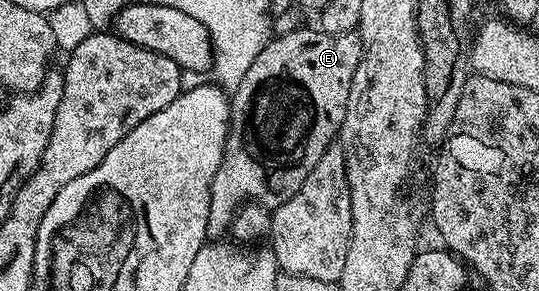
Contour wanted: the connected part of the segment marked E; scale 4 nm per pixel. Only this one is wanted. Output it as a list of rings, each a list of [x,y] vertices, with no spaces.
[[[301,27],[289,34],[273,36],[266,47],[262,47],[262,51],[258,51],[258,59],[254,59],[254,63],[250,63],[250,71],[246,71],[246,75],[242,75],[242,79],[235,82],[233,92],[230,97],[232,107],[232,120],[228,123],[228,138],[226,139],[226,147],[222,155],[222,163],[218,163],[218,171],[214,175],[214,183],[210,187],[210,215],[208,216],[208,235],[212,239],[220,239],[223,233],[229,232],[232,223],[232,214],[240,210],[241,205],[255,203],[264,205],[269,211],[277,209],[282,203],[286,203],[286,199],[294,199],[294,195],[298,195],[298,191],[302,187],[302,183],[306,179],[306,175],[316,166],[318,159],[322,159],[322,155],[337,140],[342,123],[346,119],[346,103],[350,99],[350,83],[354,83],[354,71],[358,71],[358,63],[364,54],[364,44],[360,42],[359,32],[339,33],[338,35],[330,35],[319,27]]]

